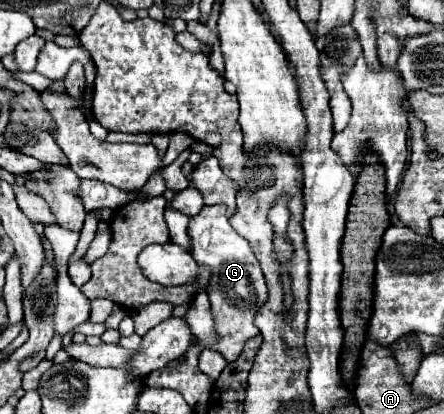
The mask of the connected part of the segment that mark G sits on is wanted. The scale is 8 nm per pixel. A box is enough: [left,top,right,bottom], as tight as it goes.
[187,205,267,361]

